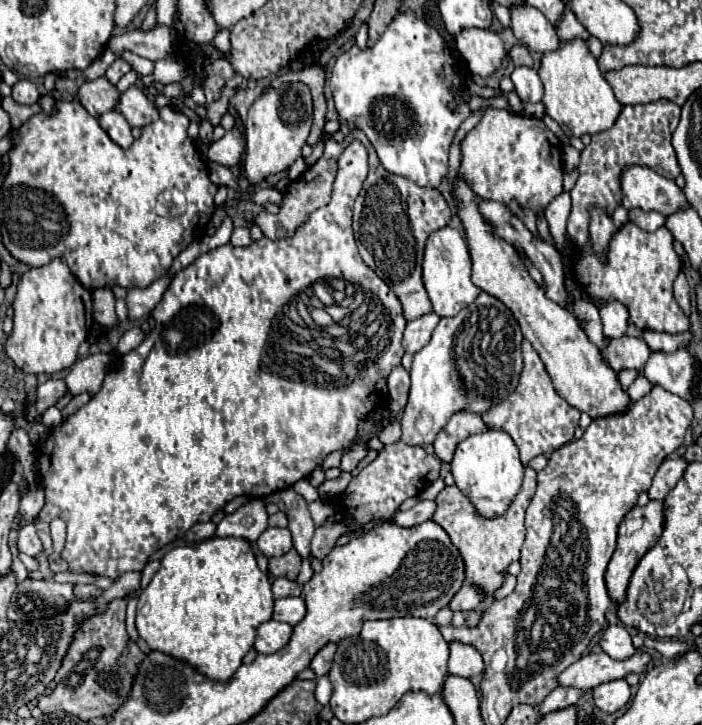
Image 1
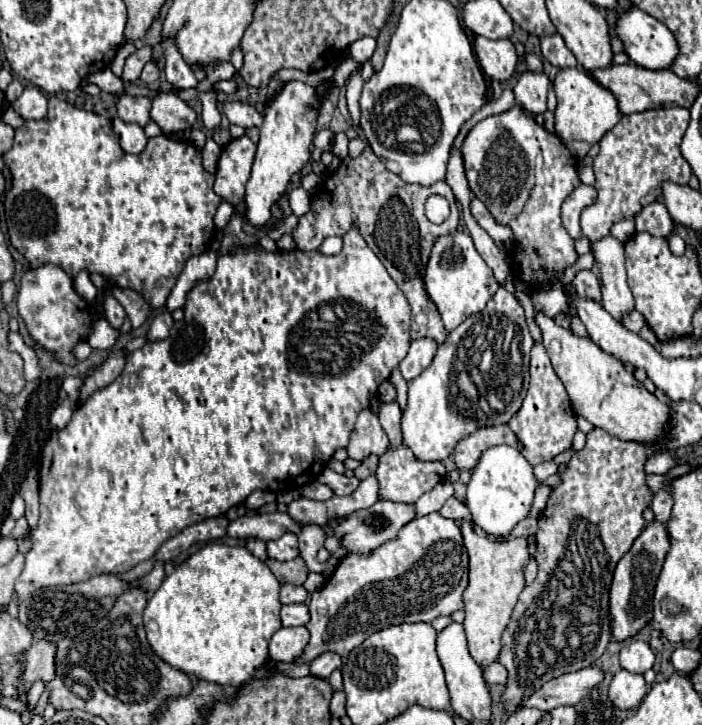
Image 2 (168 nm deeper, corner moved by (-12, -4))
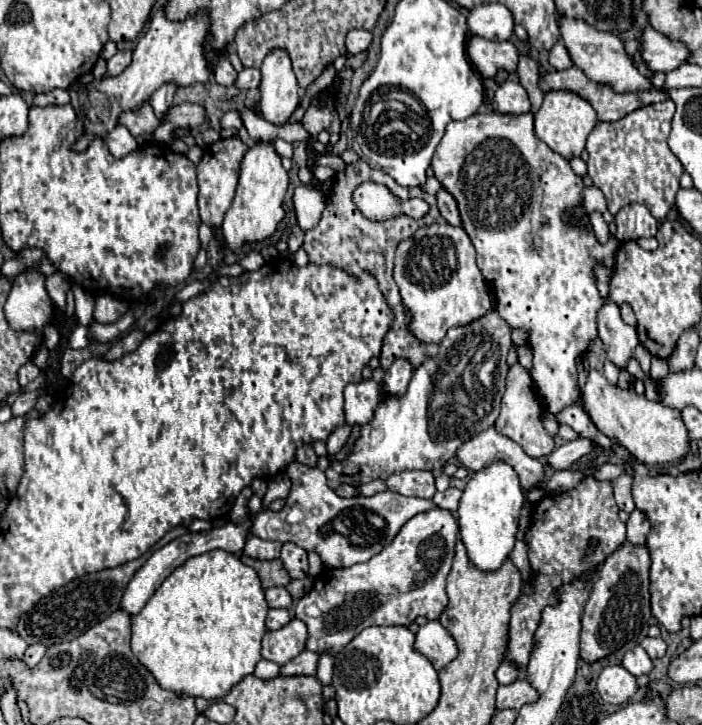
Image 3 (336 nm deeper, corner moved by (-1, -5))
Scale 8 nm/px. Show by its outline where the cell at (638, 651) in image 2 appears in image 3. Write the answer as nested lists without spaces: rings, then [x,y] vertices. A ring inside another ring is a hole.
[[[635,646],[629,652],[625,652],[621,666],[625,670],[629,670],[633,676],[641,676],[641,674],[649,674],[651,672],[653,662],[651,662],[651,658],[647,656],[647,652],[641,646]]]

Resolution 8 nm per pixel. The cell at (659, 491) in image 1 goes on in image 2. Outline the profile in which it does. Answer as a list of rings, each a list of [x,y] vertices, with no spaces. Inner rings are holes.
[[[668,481],[656,495],[654,495],[654,499],[652,499],[652,511],[654,511],[654,519],[656,521],[660,521],[660,523],[668,523],[668,519],[670,519],[670,511],[672,511],[672,497],[670,497],[670,483],[672,481]]]

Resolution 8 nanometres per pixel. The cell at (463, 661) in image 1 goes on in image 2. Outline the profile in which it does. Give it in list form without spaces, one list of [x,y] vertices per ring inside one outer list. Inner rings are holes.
[[[492,663],[492,665],[486,667],[482,673],[484,673],[484,681],[486,681],[488,685],[506,685],[508,671],[504,669],[504,665]]]

